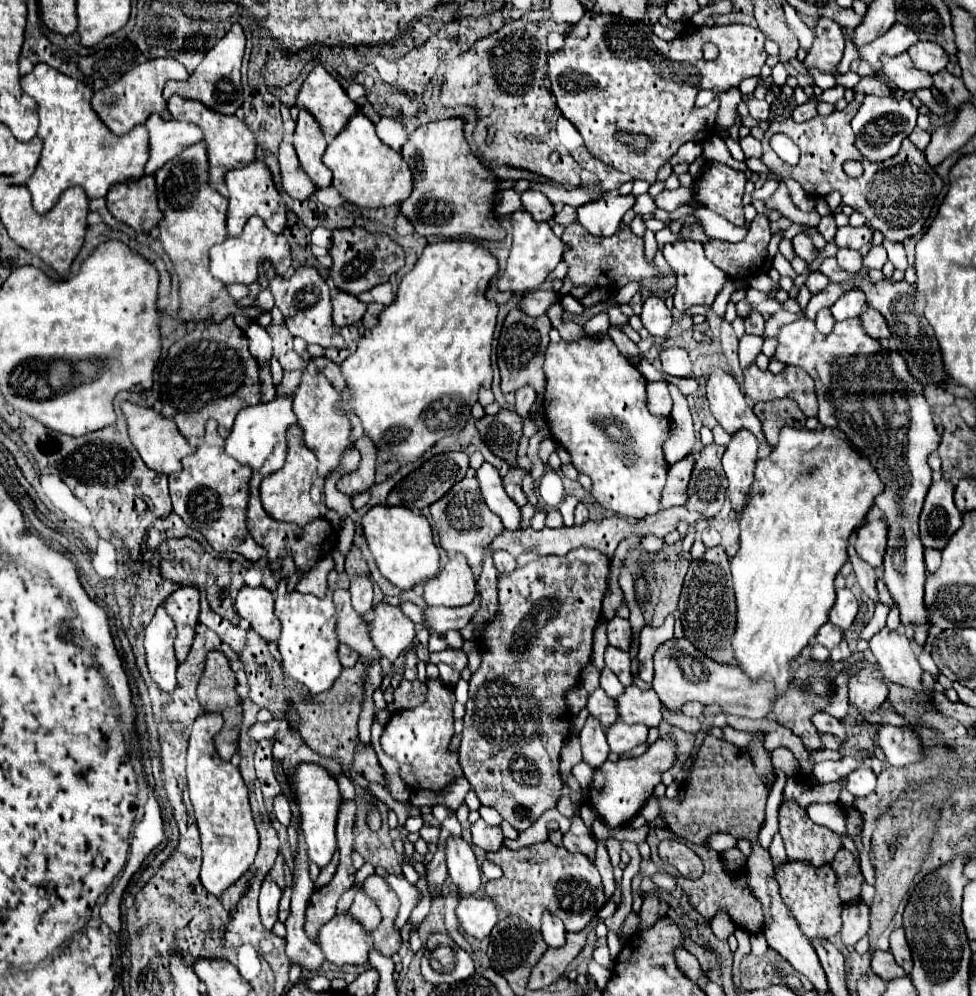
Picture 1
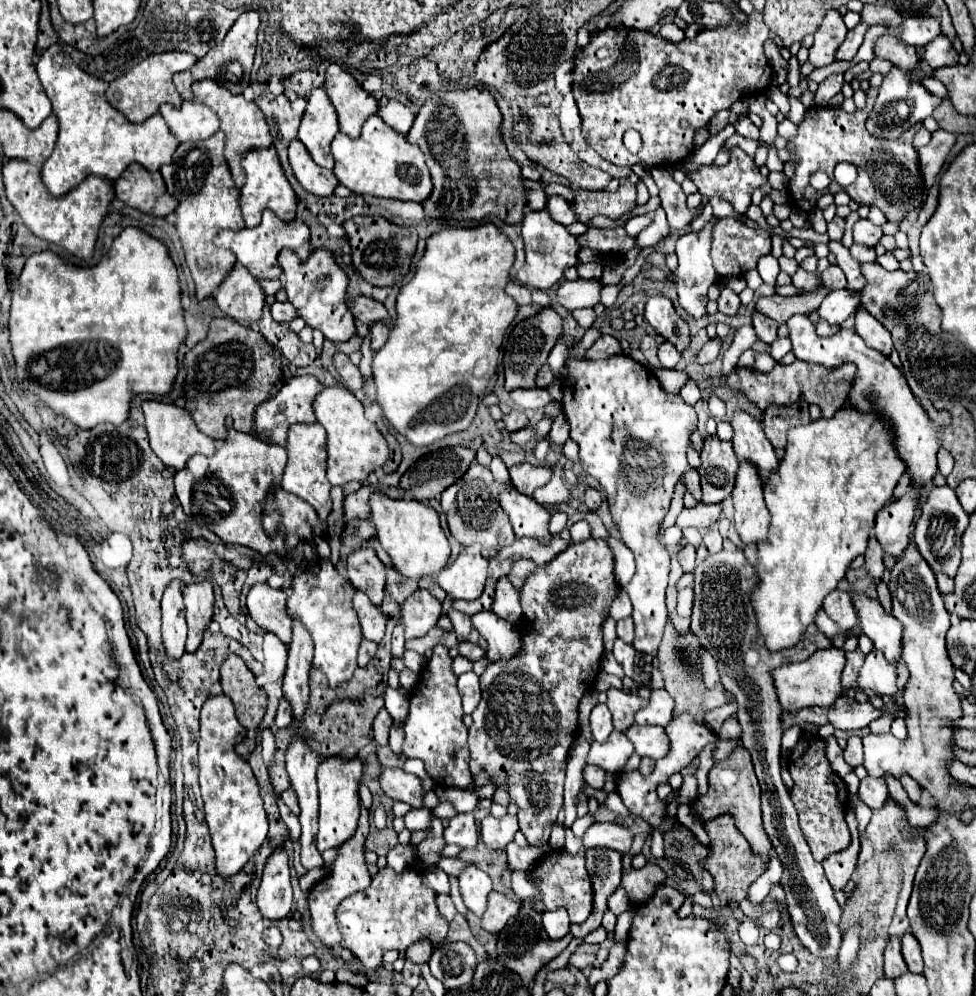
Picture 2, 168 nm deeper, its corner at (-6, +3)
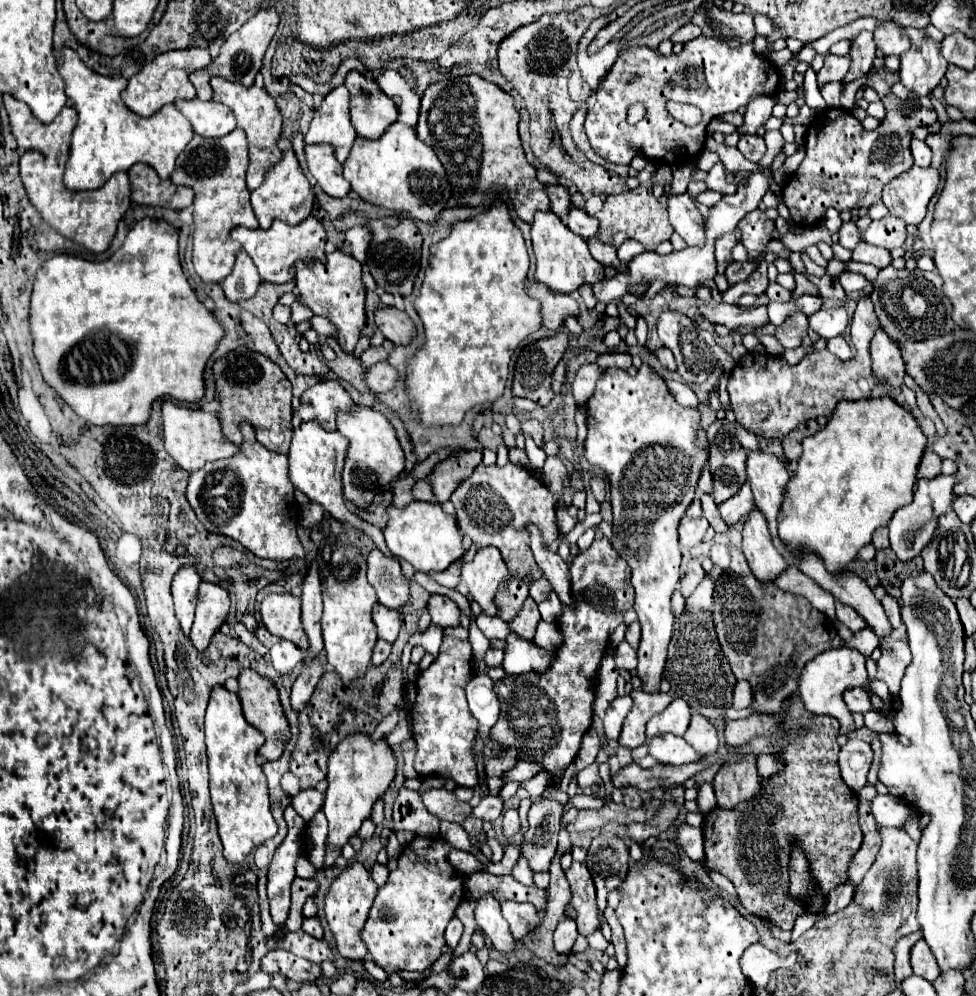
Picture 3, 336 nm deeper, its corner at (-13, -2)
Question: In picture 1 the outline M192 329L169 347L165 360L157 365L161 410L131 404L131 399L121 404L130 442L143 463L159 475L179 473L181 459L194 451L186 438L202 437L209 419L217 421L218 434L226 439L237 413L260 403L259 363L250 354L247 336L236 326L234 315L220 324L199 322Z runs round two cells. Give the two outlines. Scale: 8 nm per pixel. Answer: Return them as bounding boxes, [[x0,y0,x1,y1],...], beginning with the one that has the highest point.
[[157,315,260,438],[121,399,194,475]]

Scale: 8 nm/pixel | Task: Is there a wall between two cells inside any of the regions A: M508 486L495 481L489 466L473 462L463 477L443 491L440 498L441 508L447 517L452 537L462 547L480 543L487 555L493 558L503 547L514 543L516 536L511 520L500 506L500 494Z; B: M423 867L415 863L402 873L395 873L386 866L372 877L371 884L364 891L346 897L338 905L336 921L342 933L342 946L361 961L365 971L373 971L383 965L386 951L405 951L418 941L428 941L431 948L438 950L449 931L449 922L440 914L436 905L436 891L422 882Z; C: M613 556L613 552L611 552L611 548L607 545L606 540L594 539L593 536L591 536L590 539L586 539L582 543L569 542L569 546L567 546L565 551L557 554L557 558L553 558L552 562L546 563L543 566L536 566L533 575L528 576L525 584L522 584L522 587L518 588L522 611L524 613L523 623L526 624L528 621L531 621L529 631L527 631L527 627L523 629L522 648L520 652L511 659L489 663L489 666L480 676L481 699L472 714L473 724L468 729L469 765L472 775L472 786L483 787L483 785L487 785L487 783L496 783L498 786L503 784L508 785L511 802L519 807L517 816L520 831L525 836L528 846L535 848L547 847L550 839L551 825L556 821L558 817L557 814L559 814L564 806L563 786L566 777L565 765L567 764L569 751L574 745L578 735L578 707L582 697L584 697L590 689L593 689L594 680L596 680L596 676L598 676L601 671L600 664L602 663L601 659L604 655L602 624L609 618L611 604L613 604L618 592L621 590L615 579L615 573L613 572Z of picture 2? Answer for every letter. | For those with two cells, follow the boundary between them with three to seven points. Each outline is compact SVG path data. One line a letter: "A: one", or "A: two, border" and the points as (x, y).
A: one
B: one
C: one

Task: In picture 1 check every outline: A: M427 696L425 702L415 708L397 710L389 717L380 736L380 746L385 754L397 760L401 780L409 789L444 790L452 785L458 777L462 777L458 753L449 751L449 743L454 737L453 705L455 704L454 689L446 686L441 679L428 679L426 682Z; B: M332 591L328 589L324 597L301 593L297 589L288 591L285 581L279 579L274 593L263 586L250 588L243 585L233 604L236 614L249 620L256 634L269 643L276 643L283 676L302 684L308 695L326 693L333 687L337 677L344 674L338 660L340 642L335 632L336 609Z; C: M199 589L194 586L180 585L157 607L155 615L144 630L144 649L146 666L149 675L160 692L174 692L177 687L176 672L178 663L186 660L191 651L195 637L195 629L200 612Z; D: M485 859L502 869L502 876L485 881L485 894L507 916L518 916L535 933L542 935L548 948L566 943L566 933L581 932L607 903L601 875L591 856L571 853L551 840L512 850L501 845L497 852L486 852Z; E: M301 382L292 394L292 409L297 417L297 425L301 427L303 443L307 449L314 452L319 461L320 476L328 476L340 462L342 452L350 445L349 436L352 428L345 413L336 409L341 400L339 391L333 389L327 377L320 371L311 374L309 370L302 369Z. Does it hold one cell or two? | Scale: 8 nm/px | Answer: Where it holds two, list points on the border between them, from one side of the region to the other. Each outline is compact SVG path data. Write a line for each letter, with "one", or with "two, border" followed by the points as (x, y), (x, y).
A: one
B: two, border (274, 593), (273, 610), (280, 626), (276, 642)
C: two, border (162, 605), (174, 624), (173, 653), (177, 663)
D: two, border (566, 932), (561, 920), (556, 915), (545, 912), (541, 916), (541, 927), (538, 933)
E: one

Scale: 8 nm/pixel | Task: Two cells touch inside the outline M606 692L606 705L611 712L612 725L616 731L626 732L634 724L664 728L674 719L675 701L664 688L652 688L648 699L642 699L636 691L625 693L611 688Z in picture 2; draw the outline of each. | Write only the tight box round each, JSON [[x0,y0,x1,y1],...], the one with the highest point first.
[[606,688,648,732],[635,688,675,728]]

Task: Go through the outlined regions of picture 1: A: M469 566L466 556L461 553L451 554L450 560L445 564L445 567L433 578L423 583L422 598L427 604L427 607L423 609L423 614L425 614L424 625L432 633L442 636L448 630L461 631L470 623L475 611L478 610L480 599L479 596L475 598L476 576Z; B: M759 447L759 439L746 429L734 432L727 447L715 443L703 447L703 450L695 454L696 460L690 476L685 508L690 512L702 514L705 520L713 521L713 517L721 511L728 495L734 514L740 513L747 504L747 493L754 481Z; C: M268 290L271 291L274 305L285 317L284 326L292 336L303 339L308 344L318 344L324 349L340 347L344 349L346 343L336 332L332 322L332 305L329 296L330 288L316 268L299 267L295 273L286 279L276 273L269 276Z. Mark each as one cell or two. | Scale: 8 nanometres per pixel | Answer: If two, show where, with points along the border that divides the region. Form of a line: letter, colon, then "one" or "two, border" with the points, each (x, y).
A: two, border (474, 597), (469, 603), (461, 606), (427, 607)
B: two, border (726, 447), (722, 453), (721, 467), (727, 480), (727, 494)
C: one

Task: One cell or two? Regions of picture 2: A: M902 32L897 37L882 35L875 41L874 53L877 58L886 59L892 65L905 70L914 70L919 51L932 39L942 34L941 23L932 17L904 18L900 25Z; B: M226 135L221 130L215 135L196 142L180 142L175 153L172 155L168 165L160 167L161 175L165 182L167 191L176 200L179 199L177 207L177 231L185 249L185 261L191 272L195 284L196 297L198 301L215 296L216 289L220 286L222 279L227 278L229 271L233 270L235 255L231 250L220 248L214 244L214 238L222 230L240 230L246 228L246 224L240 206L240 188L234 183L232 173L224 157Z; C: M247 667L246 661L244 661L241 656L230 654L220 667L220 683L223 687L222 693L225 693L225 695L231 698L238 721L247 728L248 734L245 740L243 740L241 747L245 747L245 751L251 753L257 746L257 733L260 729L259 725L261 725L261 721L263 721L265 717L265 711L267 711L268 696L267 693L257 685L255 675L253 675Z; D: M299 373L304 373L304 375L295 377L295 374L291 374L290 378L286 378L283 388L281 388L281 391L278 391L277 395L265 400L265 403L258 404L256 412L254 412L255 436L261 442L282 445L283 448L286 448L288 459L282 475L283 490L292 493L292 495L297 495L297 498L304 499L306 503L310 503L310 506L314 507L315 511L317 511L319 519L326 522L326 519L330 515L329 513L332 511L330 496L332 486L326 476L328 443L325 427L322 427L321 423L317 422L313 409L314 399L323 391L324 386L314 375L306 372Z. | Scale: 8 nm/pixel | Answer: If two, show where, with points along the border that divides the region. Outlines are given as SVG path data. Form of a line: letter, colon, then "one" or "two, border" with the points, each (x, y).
A: two, border (898, 37), (900, 41), (907, 45), (920, 49)
B: one
C: one
D: two, border (316, 422), (295, 422), (286, 434), (286, 447)

